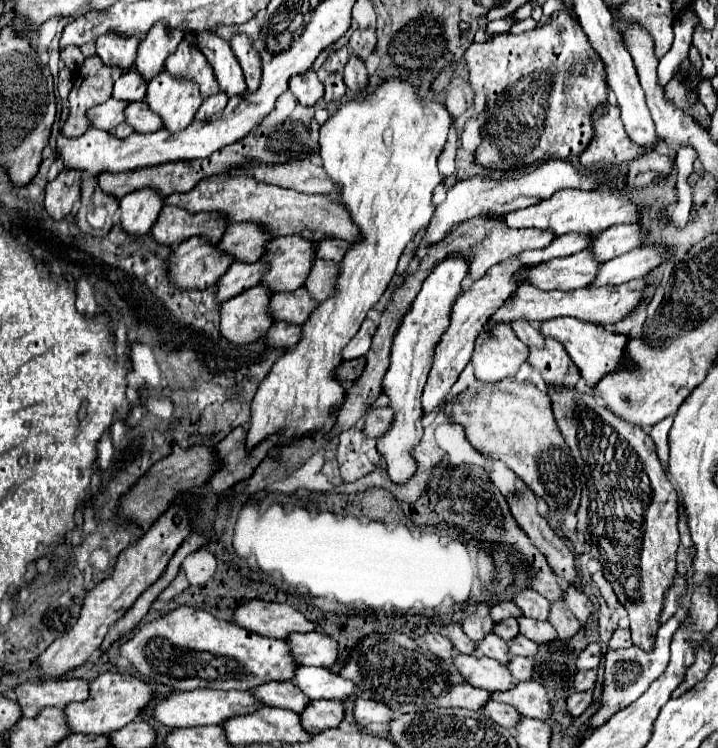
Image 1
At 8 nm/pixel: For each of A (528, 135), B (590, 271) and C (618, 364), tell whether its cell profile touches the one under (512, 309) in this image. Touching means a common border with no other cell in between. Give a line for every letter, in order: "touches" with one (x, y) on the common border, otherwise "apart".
A: apart
B: touches (554, 289)
C: touches (578, 319)

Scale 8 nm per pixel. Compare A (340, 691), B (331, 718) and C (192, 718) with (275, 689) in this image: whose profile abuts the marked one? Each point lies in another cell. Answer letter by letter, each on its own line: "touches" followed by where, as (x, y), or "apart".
A: touches (302, 690)
B: touches (305, 707)
C: touches (257, 697)

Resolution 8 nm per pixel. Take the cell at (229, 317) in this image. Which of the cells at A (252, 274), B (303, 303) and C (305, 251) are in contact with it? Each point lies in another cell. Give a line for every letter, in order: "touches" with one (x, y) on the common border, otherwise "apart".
A: touches (241, 292)
B: touches (270, 307)
C: touches (267, 286)

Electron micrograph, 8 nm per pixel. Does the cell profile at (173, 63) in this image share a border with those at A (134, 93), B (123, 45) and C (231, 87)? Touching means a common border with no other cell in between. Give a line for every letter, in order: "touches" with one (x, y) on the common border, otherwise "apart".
A: apart
B: apart
C: touches (210, 66)

